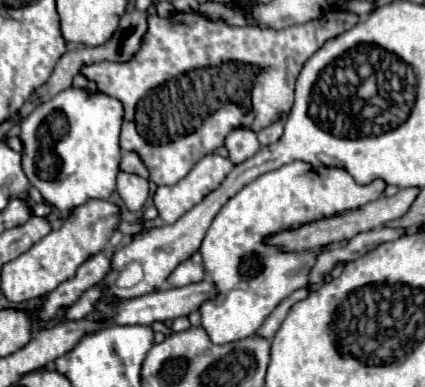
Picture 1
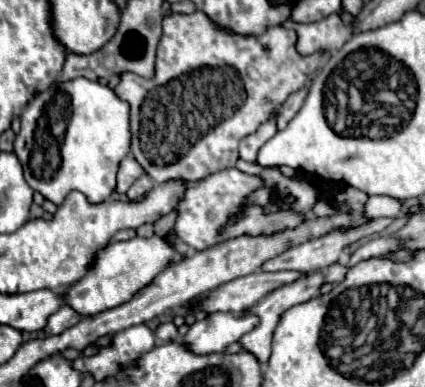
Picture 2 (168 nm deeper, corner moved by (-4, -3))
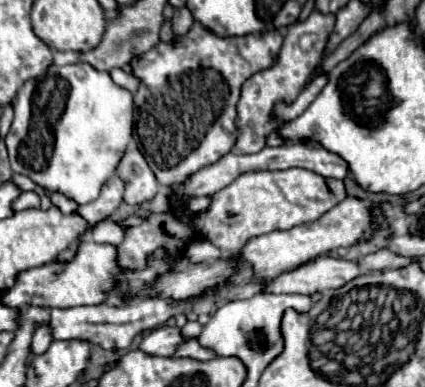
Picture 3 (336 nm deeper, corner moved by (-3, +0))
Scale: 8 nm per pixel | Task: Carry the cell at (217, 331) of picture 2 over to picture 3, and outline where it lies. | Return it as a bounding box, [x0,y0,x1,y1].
[139,327,189,357]

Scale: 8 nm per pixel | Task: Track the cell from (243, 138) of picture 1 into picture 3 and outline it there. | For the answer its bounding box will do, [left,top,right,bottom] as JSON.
[235,11,335,153]

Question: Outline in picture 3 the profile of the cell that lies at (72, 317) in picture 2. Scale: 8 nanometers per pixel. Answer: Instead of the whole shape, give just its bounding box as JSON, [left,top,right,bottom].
[31,323,53,355]

